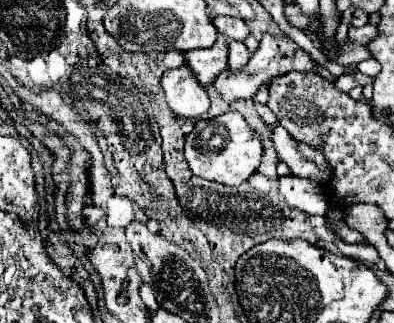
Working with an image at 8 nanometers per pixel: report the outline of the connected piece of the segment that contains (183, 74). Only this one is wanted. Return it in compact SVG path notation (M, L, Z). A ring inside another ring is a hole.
M187 66L167 70L161 78L161 86L165 90L165 100L169 108L177 116L197 118L205 114L211 106L205 86L195 80L195 72L191 72Z

